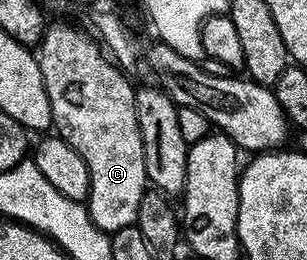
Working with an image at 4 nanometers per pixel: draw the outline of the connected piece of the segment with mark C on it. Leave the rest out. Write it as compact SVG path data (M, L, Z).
M57 24L54 28L46 27L39 41L40 48L37 65L41 68L45 93L53 111L52 127L56 135L67 141L80 154L83 162L87 162L87 170L91 178L87 207L93 225L106 234L134 227L139 214L140 199L147 189L143 138L139 134L139 122L132 97L135 91L134 85L129 85L121 77L124 75L112 63L93 64L89 68L88 38L65 24Z

